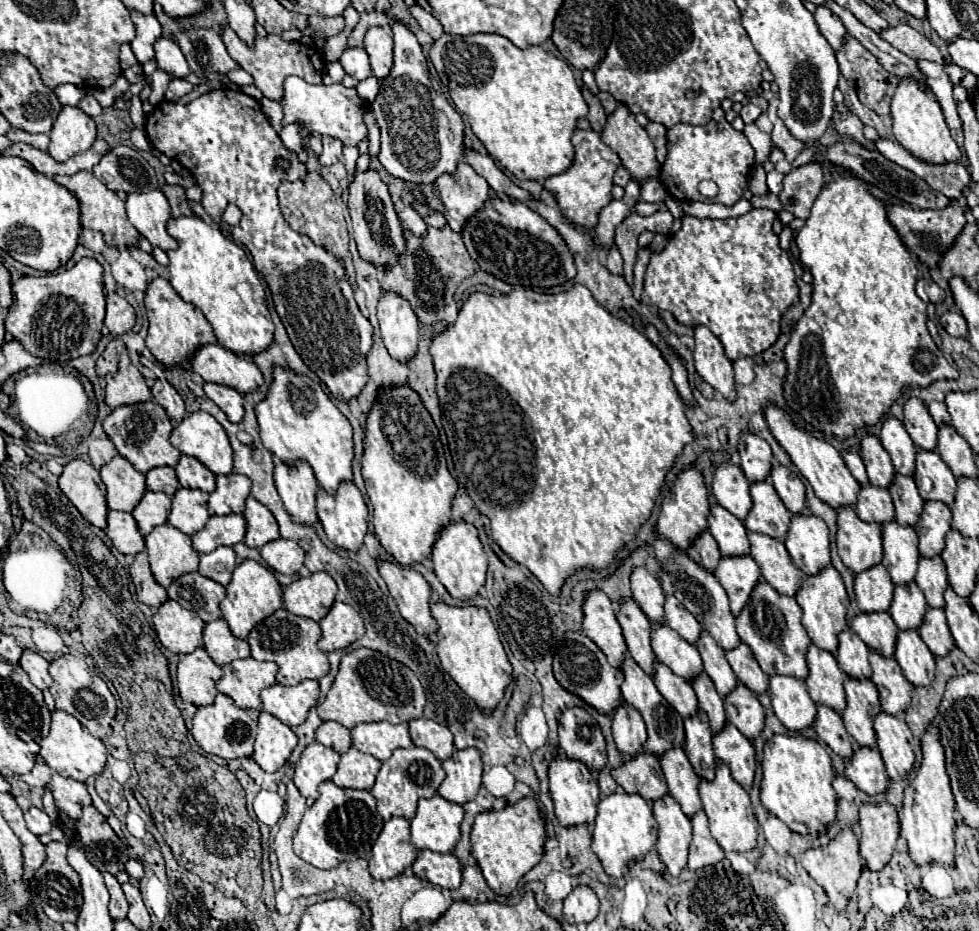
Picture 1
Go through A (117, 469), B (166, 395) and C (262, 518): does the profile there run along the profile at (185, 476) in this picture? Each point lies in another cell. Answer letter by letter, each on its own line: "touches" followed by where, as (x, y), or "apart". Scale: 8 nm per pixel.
A: apart
B: apart
C: apart

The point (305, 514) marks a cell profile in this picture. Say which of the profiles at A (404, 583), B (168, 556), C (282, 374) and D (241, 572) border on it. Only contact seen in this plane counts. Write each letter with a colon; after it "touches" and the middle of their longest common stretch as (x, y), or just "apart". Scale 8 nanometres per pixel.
A: apart
B: apart
C: touches (305, 462)
D: apart

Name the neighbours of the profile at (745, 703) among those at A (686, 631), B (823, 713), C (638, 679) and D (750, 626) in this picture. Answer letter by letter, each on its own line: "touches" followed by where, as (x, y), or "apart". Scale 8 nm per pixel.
A: apart
B: apart
C: apart
D: apart

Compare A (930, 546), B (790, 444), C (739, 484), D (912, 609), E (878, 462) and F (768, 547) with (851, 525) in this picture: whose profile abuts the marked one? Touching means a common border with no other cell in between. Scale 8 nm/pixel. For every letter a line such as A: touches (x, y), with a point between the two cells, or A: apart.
A: apart
B: touches (845, 505)
C: apart
D: apart
E: apart
F: apart

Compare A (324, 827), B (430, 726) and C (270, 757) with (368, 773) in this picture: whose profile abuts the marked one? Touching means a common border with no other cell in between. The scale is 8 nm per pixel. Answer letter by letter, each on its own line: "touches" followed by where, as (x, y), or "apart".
A: touches (349, 787)
B: apart
C: apart

